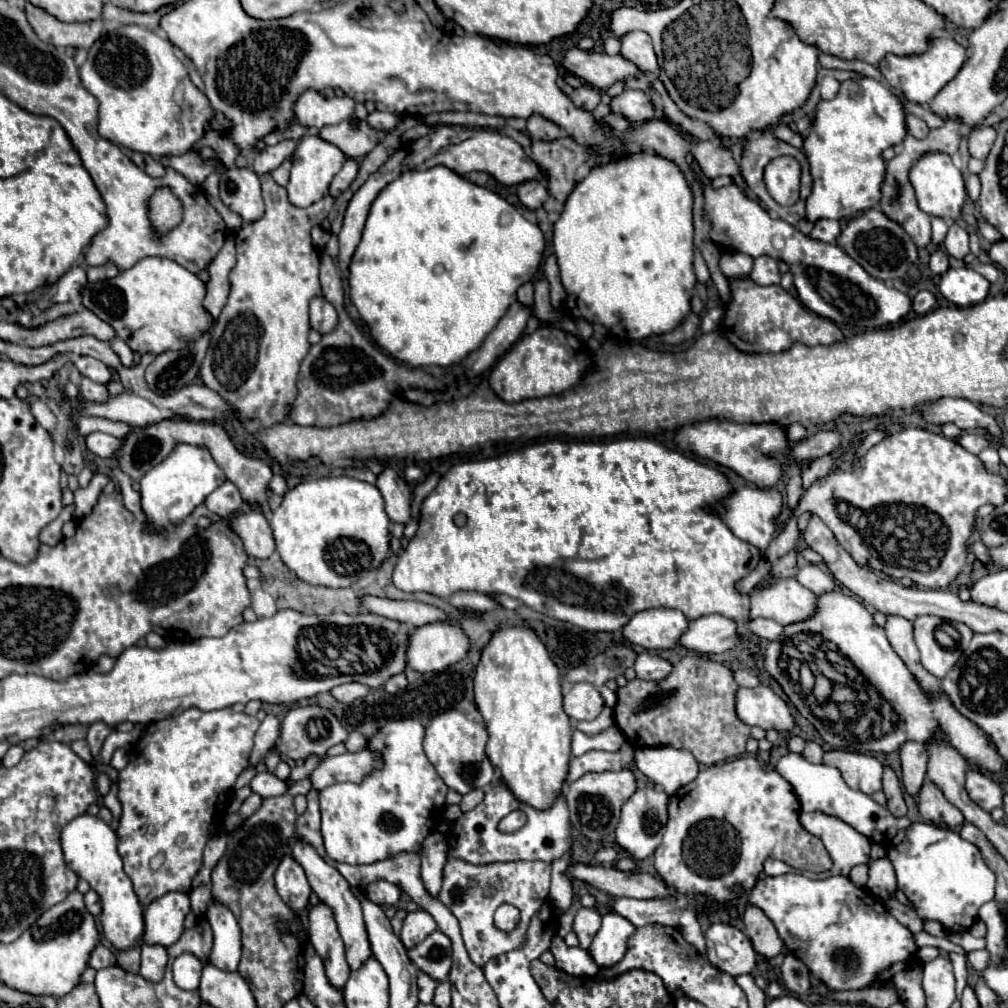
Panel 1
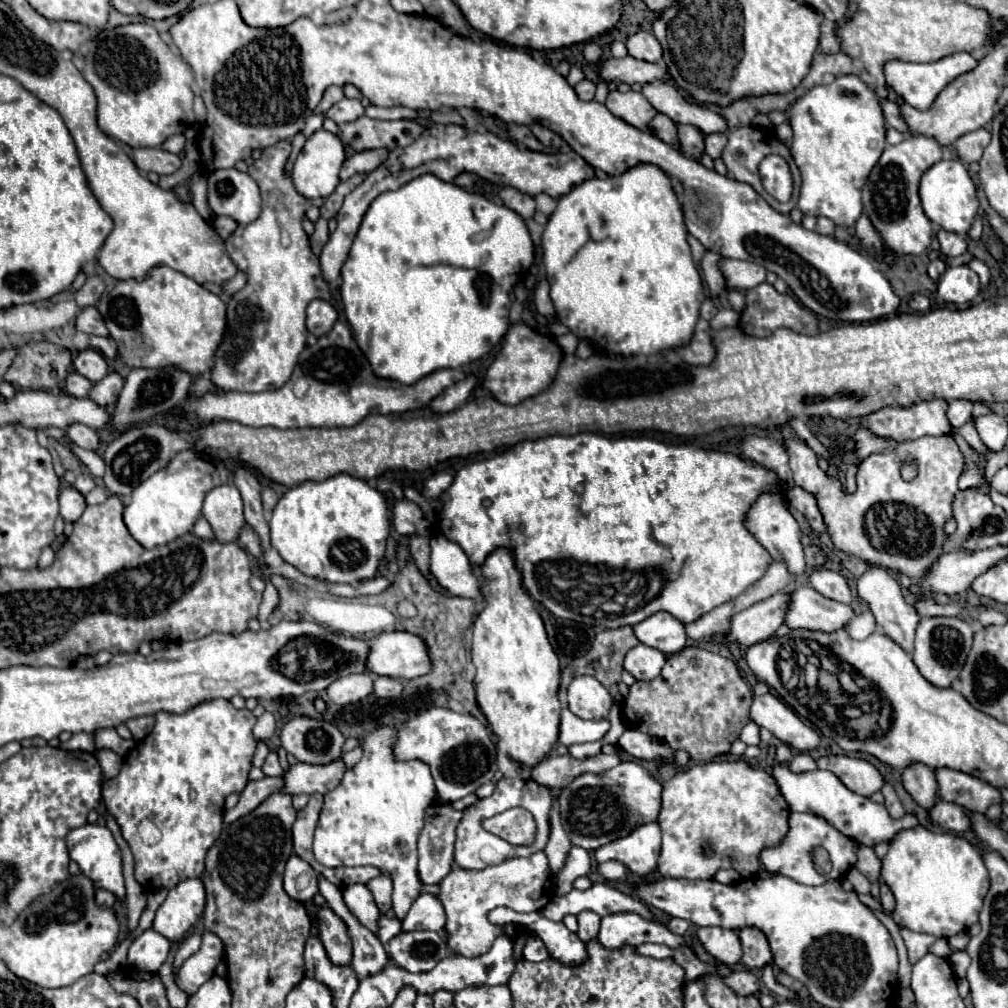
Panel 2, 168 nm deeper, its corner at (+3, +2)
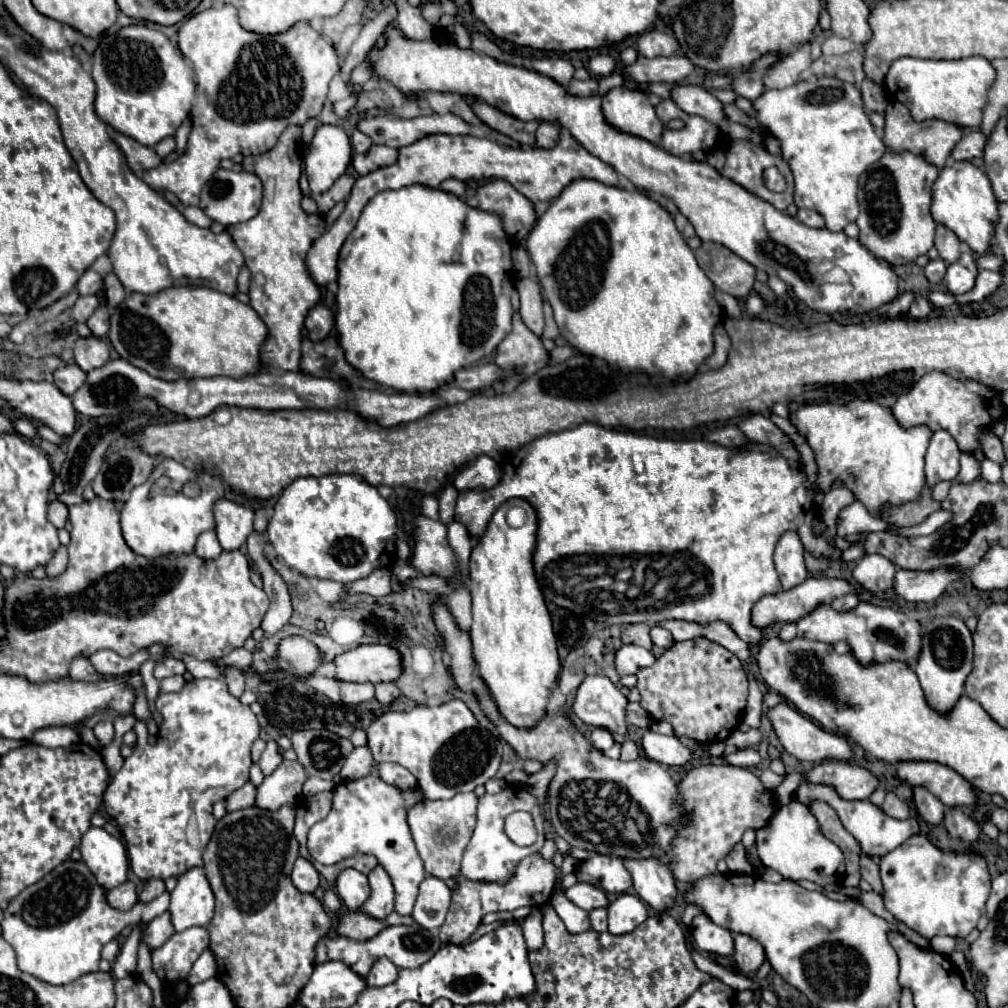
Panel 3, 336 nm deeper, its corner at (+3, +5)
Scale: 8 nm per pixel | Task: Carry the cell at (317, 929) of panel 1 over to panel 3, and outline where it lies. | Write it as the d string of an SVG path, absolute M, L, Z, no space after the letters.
M345 912L341 914L335 932L339 936L363 942L363 940L375 938L383 928L385 928L383 920L375 920L373 916L367 916L365 912Z

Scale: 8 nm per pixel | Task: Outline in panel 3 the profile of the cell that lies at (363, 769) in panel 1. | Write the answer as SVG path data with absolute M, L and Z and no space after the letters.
M283 758L279 768L271 776L265 776L263 784L257 788L257 806L275 810L283 804L295 804L305 780L305 768L297 760Z

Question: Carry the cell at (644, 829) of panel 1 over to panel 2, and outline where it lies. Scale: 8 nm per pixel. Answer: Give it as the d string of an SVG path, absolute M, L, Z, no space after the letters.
M657 823L639 825L631 835L611 841L595 851L595 861L621 861L631 873L649 877L657 869L661 849L661 831Z

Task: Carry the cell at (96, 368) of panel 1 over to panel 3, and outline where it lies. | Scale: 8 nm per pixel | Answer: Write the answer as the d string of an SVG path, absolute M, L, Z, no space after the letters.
M97 336L79 338L75 342L75 362L83 372L91 372L95 368L101 368L103 364L109 362L109 348Z

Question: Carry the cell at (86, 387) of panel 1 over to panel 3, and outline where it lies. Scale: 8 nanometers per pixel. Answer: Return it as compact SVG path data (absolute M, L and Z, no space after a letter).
M77 364L57 368L53 376L55 376L55 386L67 396L73 396L87 380L87 374Z

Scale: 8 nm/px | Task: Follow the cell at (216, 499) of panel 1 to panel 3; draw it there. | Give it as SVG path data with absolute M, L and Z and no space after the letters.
M219 498L213 506L215 532L223 550L241 548L253 530L253 510L227 498Z

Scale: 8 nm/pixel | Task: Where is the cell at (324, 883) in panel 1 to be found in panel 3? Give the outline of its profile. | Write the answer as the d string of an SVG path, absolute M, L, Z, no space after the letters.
M379 958L379 960L373 962L365 980L367 980L369 986L385 986L385 984L395 982L397 972L399 972L399 968L395 964L391 964L391 960Z

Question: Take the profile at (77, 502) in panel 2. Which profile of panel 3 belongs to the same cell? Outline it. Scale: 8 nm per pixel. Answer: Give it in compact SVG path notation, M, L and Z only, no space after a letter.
M53 500L53 502L49 504L49 520L53 522L53 526L63 528L65 522L67 522L67 516L69 516L69 510L67 510L67 506L65 506L63 502Z

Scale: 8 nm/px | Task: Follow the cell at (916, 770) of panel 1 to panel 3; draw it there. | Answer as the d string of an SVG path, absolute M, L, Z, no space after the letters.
M915 786L913 788L913 800L917 806L917 812L923 820L931 822L931 824L941 824L943 822L943 812L945 806L941 804L941 800L937 796L933 796L927 788L923 786Z

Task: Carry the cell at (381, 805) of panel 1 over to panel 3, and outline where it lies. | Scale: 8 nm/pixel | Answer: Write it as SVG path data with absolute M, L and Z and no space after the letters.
M371 772L359 780L345 780L333 790L331 812L309 830L309 854L321 864L337 864L355 854L371 854L385 868L395 888L395 912L409 914L413 910L417 888L425 878L423 862L411 838L407 812L421 802L423 792L419 786L401 790L387 784Z

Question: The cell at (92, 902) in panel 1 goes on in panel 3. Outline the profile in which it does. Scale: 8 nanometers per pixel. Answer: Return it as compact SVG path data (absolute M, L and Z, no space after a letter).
M125 882L125 884L117 886L117 888L107 890L107 902L109 902L109 906L113 906L117 910L129 910L137 902L135 884L133 882Z

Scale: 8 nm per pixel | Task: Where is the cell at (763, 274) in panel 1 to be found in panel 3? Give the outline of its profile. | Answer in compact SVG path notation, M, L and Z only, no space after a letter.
M703 242L701 248L695 250L695 258L705 276L719 290L735 298L745 298L753 290L755 268L729 248L717 242Z

